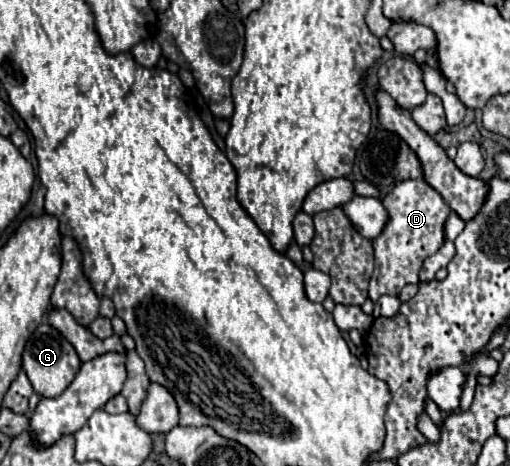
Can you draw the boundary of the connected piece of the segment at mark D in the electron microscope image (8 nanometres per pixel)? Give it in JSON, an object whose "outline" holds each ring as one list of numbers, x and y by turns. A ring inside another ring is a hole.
{"outline":[[401,181,385,197,383,205,387,209,387,223,377,239,373,239,375,249,375,271,369,279,369,299,377,301,381,295,399,297,401,289,409,283,417,283,423,261,439,251,445,241,445,221,451,215,449,205,443,197,425,181]]}

